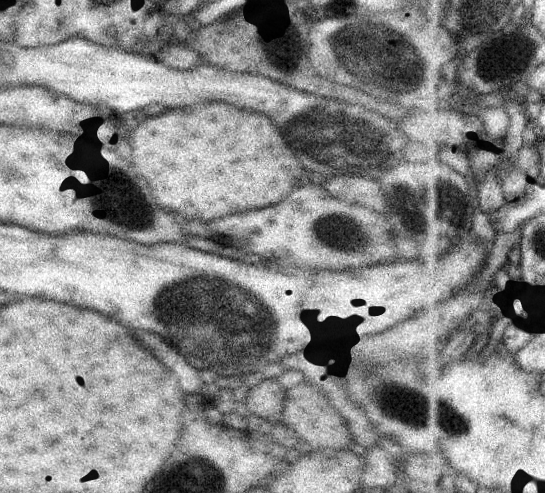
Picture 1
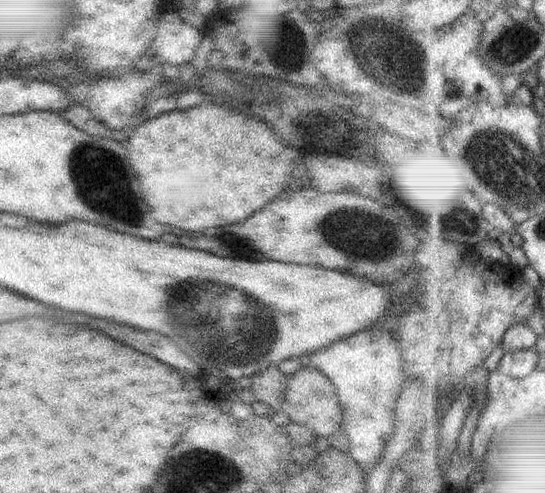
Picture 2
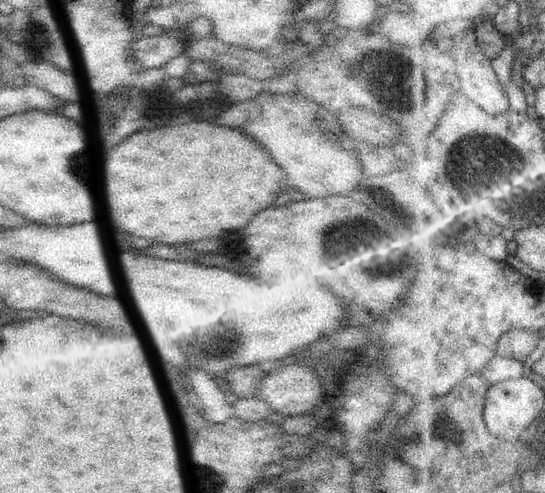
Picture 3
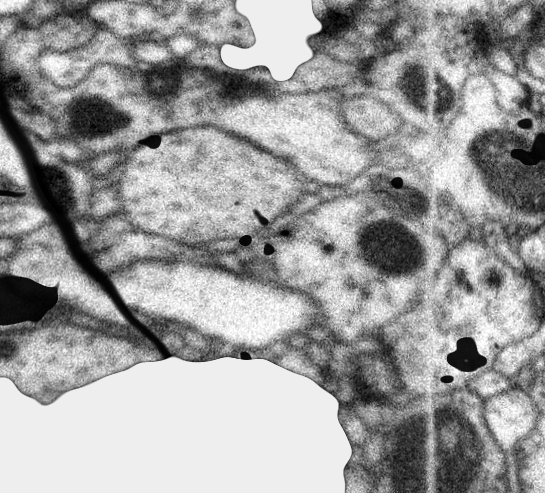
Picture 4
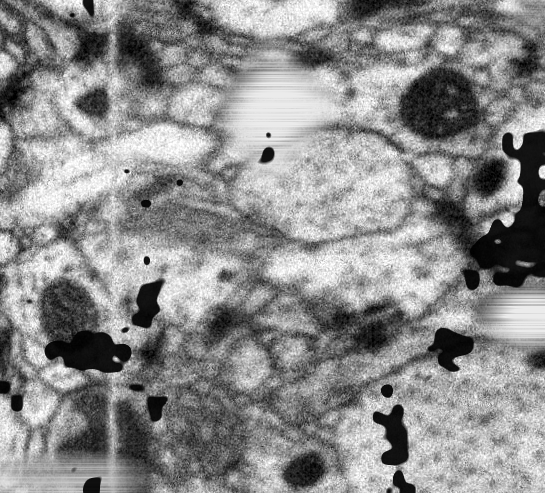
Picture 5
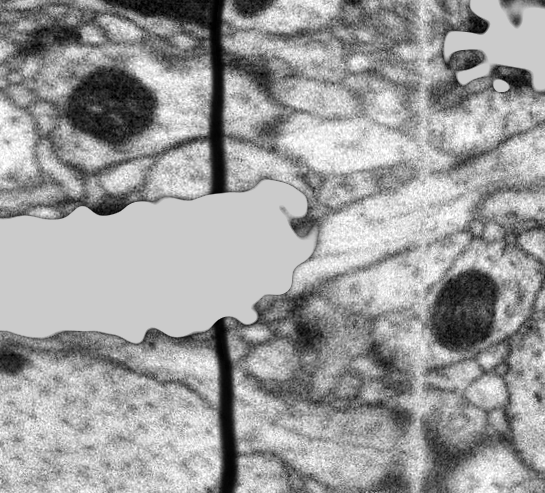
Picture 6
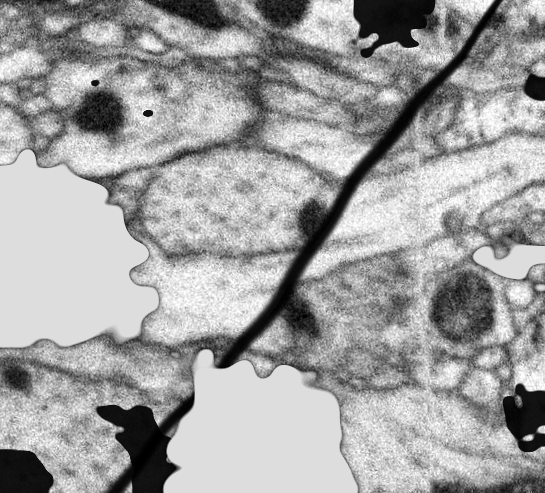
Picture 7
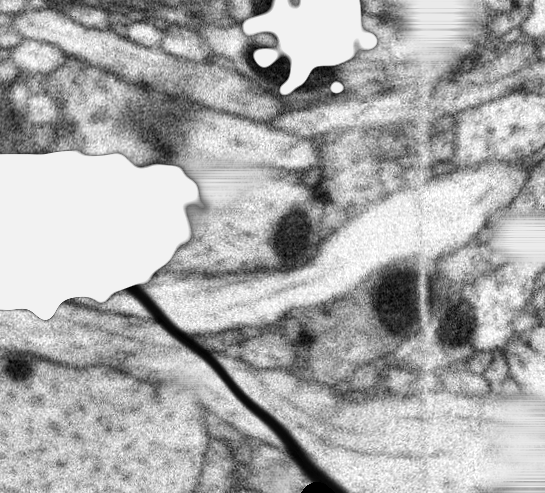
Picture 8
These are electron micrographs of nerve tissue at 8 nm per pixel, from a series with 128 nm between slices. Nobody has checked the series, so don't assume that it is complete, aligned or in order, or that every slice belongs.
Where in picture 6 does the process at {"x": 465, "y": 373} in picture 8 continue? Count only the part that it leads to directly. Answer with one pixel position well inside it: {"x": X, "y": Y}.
{"x": 490, "y": 393}

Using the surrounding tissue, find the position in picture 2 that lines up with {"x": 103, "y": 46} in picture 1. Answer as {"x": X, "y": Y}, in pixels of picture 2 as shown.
{"x": 108, "y": 40}

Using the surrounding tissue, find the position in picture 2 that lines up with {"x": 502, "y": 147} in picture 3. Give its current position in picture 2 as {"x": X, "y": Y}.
{"x": 518, "y": 140}

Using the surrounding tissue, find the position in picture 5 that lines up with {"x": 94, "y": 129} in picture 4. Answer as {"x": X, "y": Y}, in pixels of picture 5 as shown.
{"x": 438, "y": 119}

